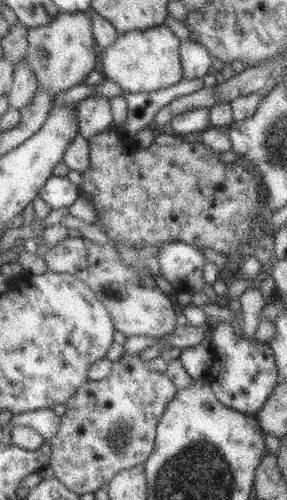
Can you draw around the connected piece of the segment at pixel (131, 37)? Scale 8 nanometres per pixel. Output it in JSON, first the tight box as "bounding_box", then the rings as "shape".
{"bounding_box":[102,23,185,93],"shape":[[[166,23],[144,31],[122,33],[108,49],[103,50],[102,73],[130,93],[150,93],[172,87],[185,77],[180,63],[181,44],[182,40]]]}

